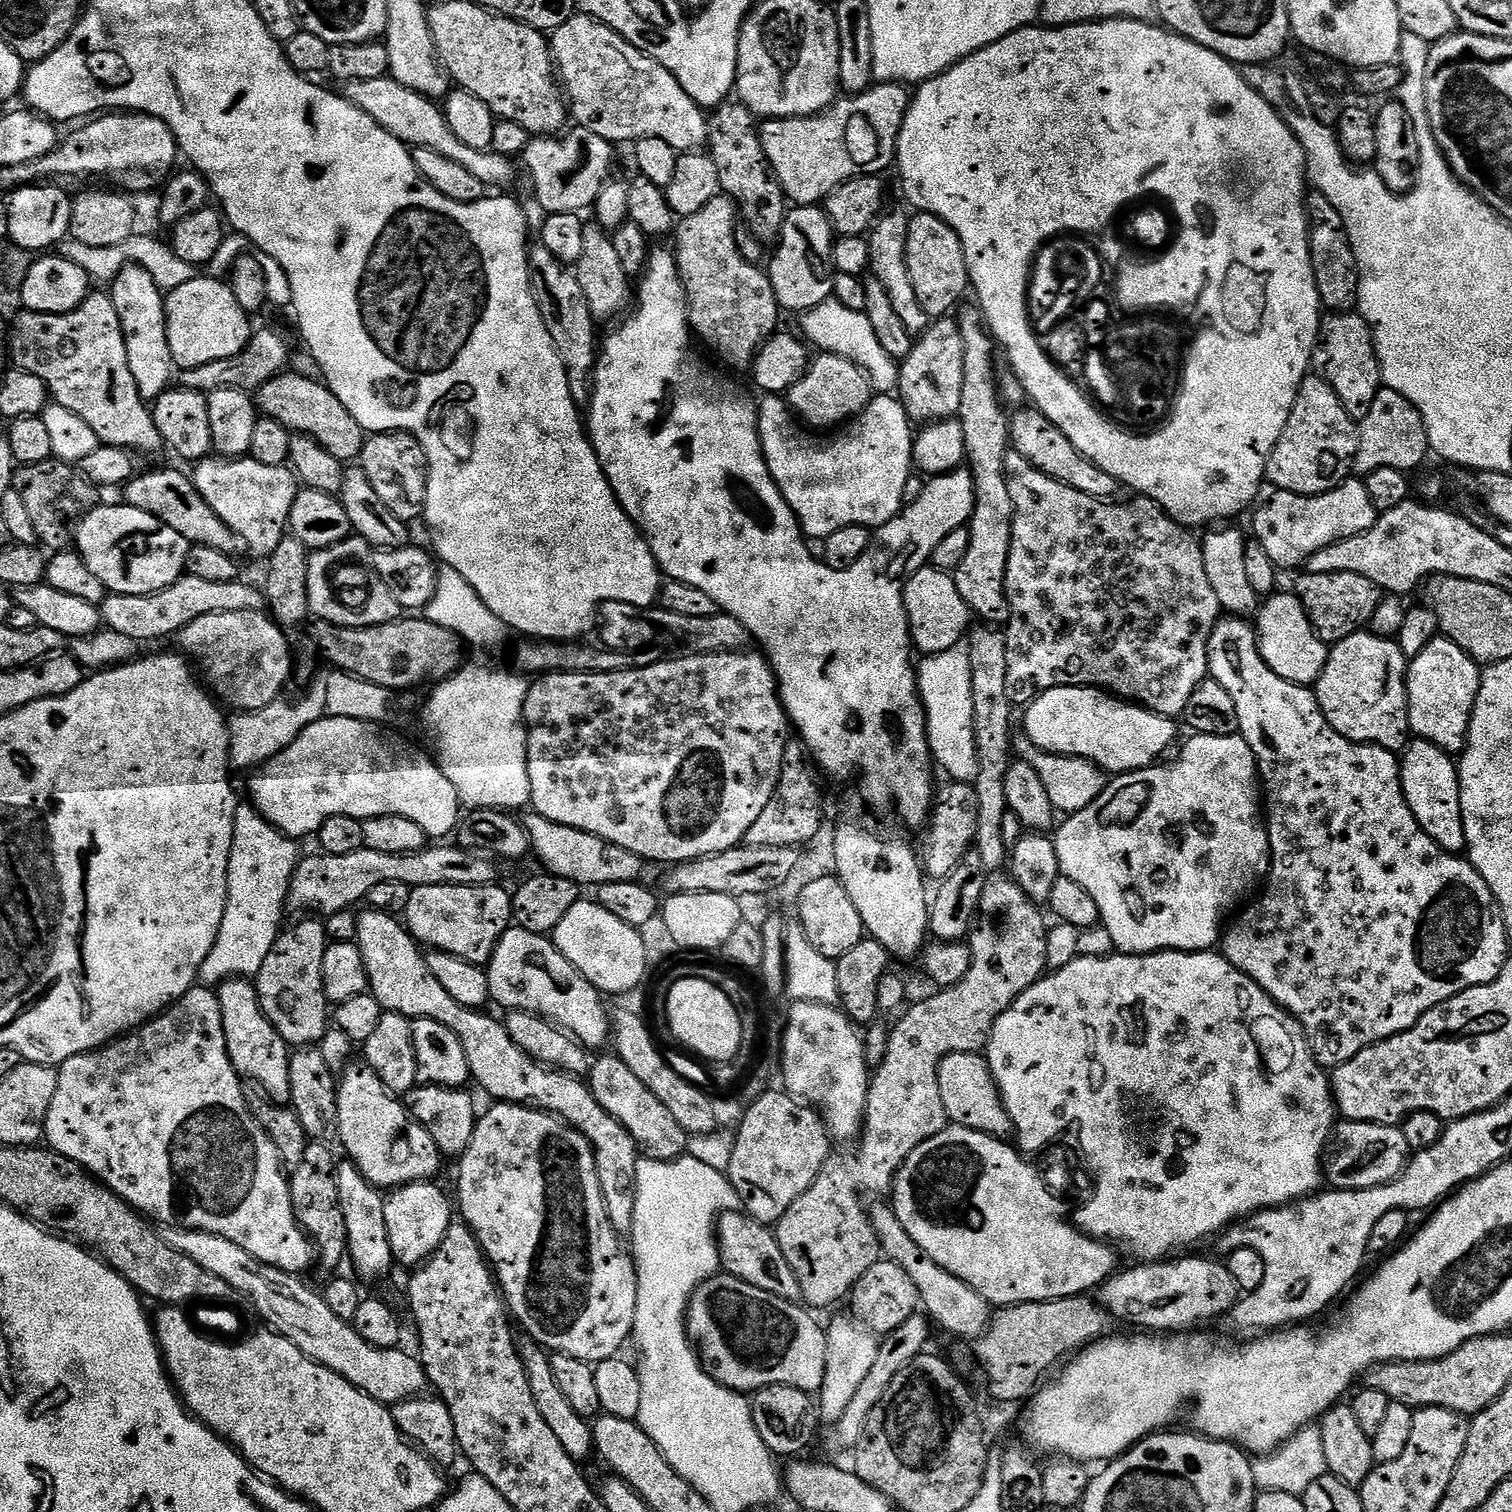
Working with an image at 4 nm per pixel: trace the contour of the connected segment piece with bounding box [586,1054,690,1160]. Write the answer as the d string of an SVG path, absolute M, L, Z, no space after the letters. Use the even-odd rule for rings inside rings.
M615 1054L609 1056L597 1055L592 1062L592 1068L589 1070L586 1083L588 1089L598 1098L598 1106L606 1110L606 1114L614 1114L626 1130L630 1130L630 1138L634 1138L636 1147L649 1160L676 1160L678 1157L685 1155L688 1151L689 1135L678 1126L674 1114L646 1090L636 1075L634 1075L630 1066L622 1062L622 1058Z

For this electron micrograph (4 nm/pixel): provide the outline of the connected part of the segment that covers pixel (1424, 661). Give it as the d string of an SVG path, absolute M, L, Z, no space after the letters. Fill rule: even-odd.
M1437 638L1422 650L1422 654L1411 657L1408 666L1408 727L1413 737L1429 740L1443 752L1460 754L1468 742L1468 727L1472 721L1472 711L1478 698L1481 665L1465 654L1457 644L1447 638Z

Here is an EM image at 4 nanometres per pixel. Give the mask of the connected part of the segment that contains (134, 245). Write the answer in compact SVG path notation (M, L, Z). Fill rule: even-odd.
M134 234L118 246L86 246L82 242L69 238L59 245L58 252L59 255L66 256L78 266L82 266L82 270L86 270L86 274L93 281L101 280L104 283L101 285L104 286L111 285L116 275L129 266L146 270L146 274L154 278L154 282L161 290L171 290L182 286L198 274L197 265L182 262L182 258L178 258L178 254L172 249L171 243L164 241L163 244L152 236L140 235Z

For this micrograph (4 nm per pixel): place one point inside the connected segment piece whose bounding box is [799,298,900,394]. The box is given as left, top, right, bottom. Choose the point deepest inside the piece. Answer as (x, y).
(834, 327)

